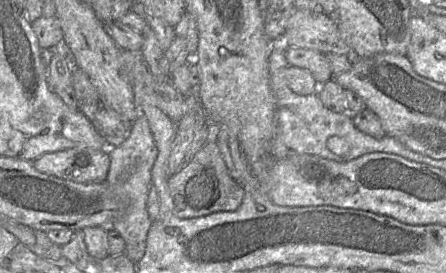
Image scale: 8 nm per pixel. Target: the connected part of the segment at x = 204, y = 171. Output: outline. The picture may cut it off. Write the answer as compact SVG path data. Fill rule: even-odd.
M207 141L192 160L169 177L174 213L179 218L197 218L215 212L234 211L243 201L244 189L231 177L216 141Z

